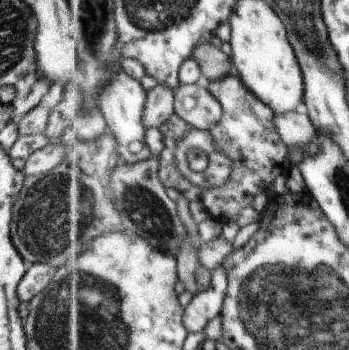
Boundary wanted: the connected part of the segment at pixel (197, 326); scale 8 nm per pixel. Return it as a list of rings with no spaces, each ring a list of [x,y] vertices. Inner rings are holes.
[[[225,265],[214,271],[210,289],[199,291],[185,311],[185,324],[189,332],[202,334],[208,323],[222,315],[229,295],[230,278]]]

